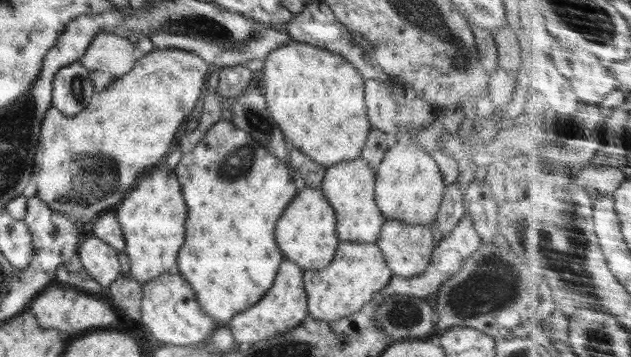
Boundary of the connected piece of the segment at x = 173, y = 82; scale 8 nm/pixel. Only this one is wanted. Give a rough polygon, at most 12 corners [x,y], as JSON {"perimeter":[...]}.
{"perimeter":[[178,48],[73,117],[51,106],[35,196],[90,222],[168,155],[208,64]]}

